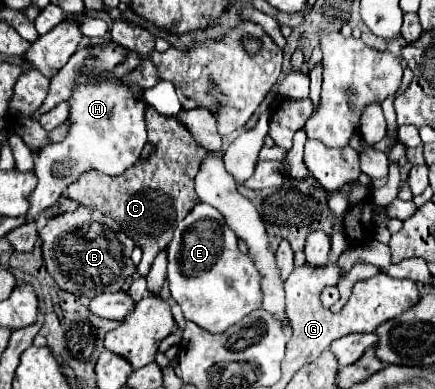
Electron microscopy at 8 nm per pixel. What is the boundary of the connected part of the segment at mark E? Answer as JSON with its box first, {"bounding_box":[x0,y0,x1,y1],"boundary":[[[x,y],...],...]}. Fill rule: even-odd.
{"bounding_box":[166,203,262,333],"boundary":[[[206,203],[196,205],[174,229],[174,237],[168,243],[166,253],[168,253],[166,255],[168,257],[166,279],[170,285],[170,293],[172,293],[172,299],[180,305],[186,321],[196,323],[198,327],[202,327],[210,333],[222,333],[230,325],[242,321],[250,311],[260,307],[260,299],[262,299],[260,279],[258,279],[260,275],[254,269],[248,255],[240,253],[236,235],[226,227],[226,221],[214,207],[210,207]]]}

